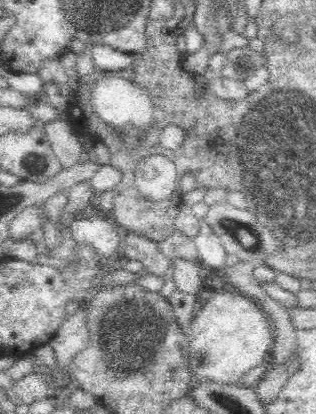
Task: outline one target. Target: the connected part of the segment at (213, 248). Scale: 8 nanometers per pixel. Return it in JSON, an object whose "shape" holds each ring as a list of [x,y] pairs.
{"shape":[[[202,220],[194,244],[196,245],[198,263],[203,264],[204,268],[208,270],[225,268],[227,252],[223,243],[221,243],[219,236]]]}

